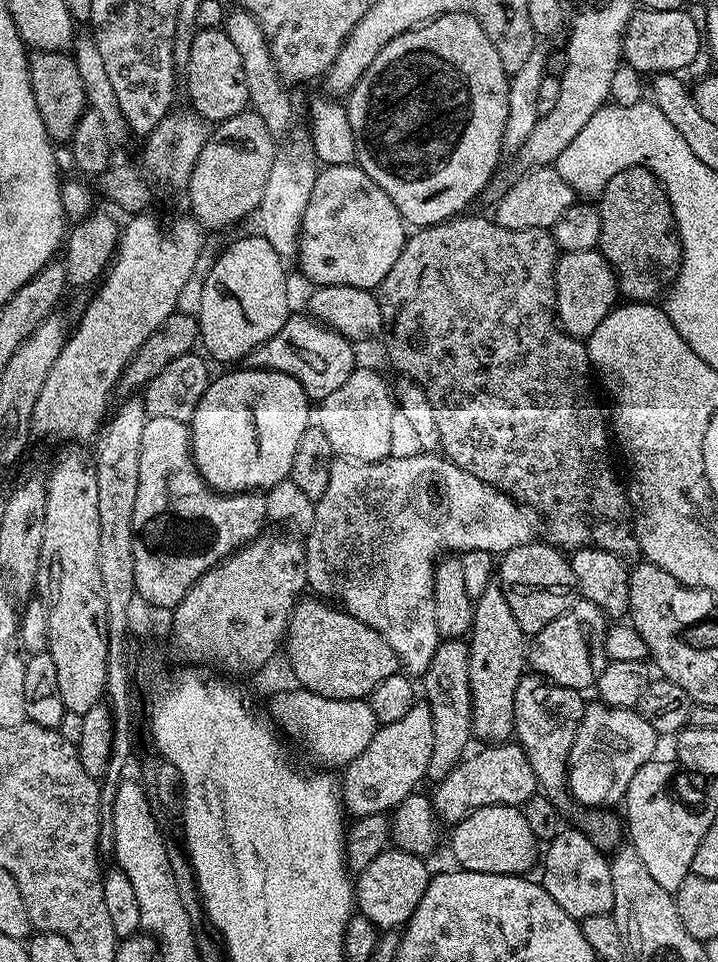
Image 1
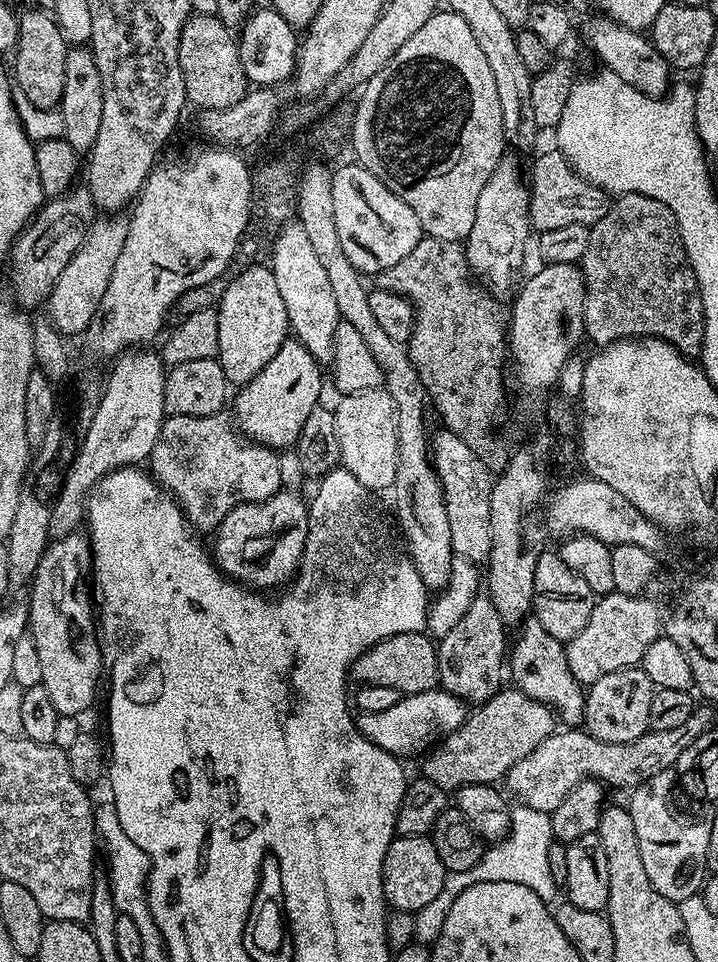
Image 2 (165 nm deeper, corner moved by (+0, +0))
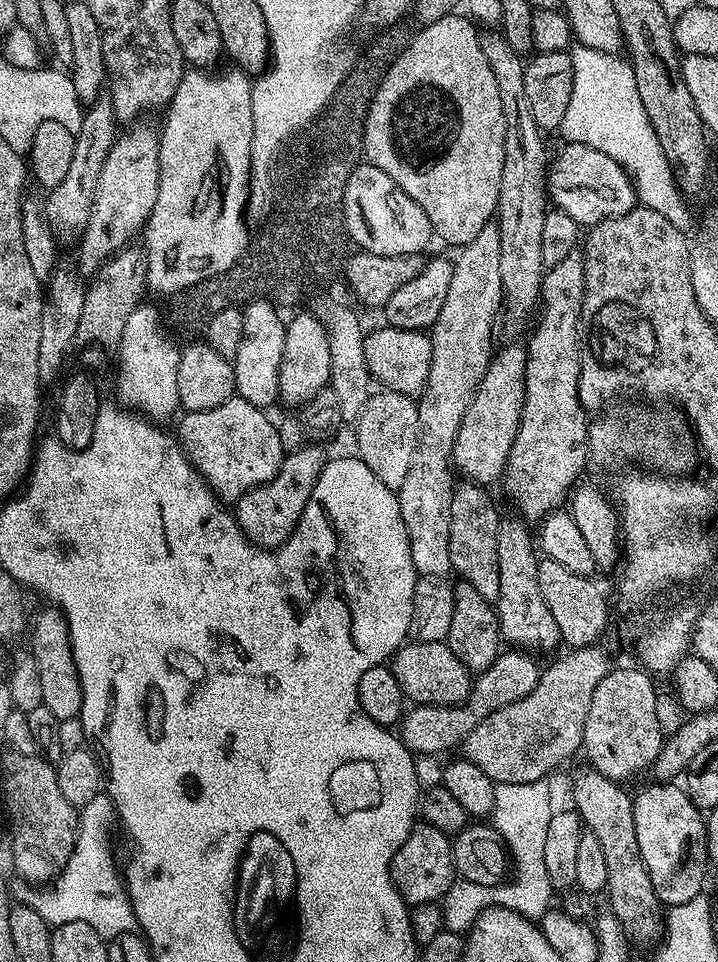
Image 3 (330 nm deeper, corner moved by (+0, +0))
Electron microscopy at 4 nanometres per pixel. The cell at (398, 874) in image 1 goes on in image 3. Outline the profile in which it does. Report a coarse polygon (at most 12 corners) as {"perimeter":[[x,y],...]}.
{"perimeter":[[417,823],[392,859],[409,906],[457,879],[449,833]]}

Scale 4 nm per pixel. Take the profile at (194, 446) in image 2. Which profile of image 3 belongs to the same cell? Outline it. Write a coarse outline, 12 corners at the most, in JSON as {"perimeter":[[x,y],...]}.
{"perimeter":[[234,395],[184,412],[180,446],[221,500],[286,455],[264,409]]}

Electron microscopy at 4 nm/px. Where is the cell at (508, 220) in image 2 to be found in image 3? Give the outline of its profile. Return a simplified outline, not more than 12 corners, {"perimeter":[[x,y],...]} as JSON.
{"perimeter":[[500,225],[459,249],[398,487],[420,576],[447,577],[452,451],[494,355]]}

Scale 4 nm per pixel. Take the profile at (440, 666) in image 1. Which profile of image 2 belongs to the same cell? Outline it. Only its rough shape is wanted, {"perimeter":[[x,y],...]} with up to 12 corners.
{"perimeter":[[476,596],[436,649],[439,687],[472,706],[501,690],[506,625]]}

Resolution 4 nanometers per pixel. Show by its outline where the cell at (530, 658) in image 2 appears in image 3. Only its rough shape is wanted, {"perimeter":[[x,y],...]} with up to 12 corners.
{"perimeter":[[498,526],[500,634],[520,650],[552,648],[560,631],[538,586],[534,532]]}

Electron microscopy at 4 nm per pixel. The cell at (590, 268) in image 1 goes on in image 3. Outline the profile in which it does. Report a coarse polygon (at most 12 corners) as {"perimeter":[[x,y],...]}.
{"perimeter":[[523,343],[495,353],[474,394],[452,467],[492,486],[524,405]]}

